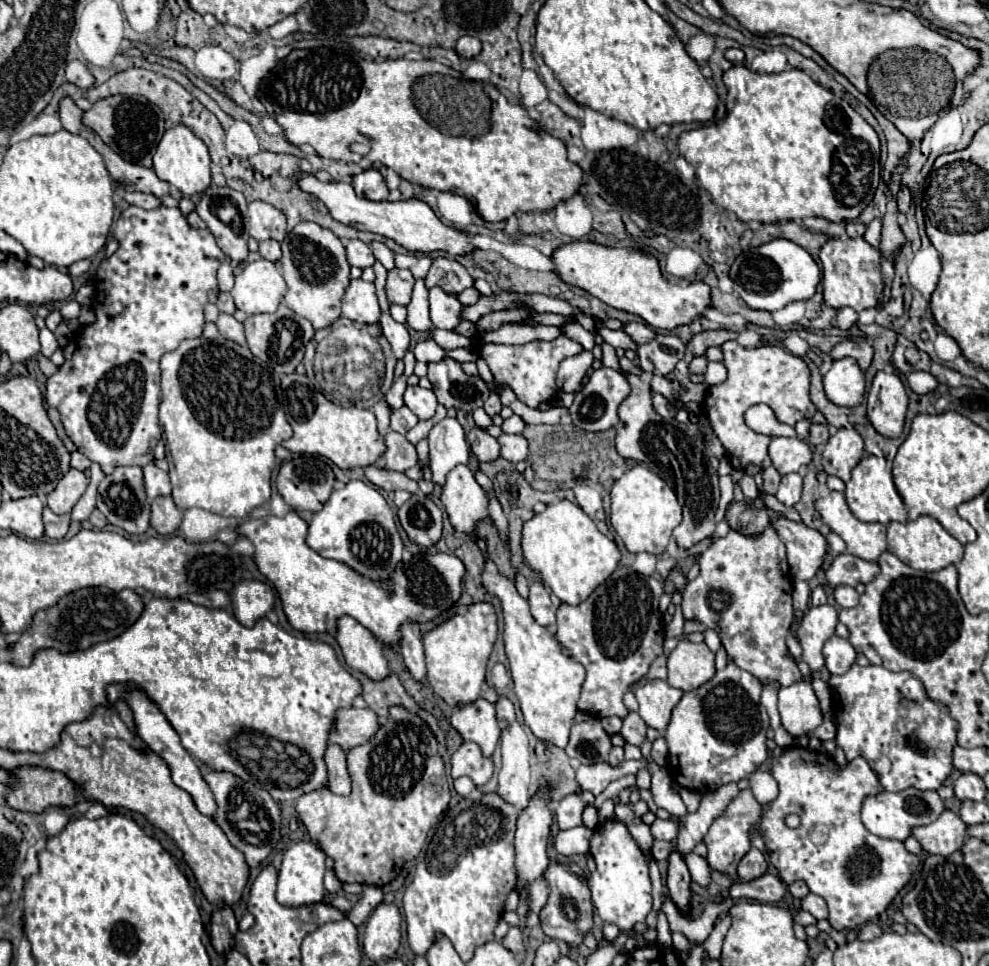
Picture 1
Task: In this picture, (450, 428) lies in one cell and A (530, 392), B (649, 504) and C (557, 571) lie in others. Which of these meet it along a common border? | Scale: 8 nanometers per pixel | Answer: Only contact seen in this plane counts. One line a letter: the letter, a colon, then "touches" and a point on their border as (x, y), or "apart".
A: apart
B: apart
C: apart

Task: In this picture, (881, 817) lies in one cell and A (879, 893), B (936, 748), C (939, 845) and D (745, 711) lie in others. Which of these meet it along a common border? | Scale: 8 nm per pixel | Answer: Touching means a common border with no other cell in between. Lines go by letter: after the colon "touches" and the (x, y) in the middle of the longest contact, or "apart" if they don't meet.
A: touches (864, 824)
B: touches (909, 787)
C: touches (927, 823)
D: apart

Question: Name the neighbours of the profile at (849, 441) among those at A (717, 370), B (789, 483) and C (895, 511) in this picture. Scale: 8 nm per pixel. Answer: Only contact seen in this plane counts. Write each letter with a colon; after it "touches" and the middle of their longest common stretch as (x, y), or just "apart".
A: apart
B: apart
C: touches (854, 467)

